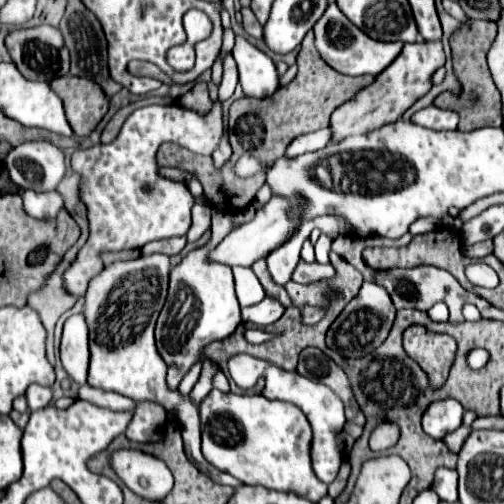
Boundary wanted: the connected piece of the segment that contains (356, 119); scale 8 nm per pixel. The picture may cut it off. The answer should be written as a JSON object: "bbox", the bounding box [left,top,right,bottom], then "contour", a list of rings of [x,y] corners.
{"bbox":[329,42,445,142],"contour":[[[415,42],[415,44],[405,44],[401,54],[397,56],[395,62],[391,62],[381,74],[375,76],[373,84],[365,86],[363,92],[335,108],[331,114],[331,140],[329,142],[339,142],[345,136],[353,134],[369,134],[375,128],[381,128],[389,122],[399,120],[407,108],[411,108],[421,96],[425,96],[431,90],[431,76],[433,72],[445,64],[445,52],[441,42]]]}

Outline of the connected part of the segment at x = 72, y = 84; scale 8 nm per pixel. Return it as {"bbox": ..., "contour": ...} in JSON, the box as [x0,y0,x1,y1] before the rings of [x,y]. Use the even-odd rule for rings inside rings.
{"bbox":[49,74,109,138],"contour":[[[67,74],[51,80],[49,86],[63,100],[65,114],[73,132],[79,138],[89,136],[109,108],[109,100],[99,84]]]}

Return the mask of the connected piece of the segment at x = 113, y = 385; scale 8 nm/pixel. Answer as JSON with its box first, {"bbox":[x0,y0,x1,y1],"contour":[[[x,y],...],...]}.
{"bbox":[83,252,241,486],"contour":[[[155,252],[127,262],[113,262],[105,266],[97,276],[91,278],[89,290],[85,294],[85,310],[83,310],[89,326],[89,350],[91,350],[87,384],[93,388],[123,394],[127,398],[133,398],[135,402],[155,400],[163,404],[167,410],[175,408],[177,416],[169,414],[169,420],[178,418],[178,423],[185,430],[181,431],[181,435],[187,458],[217,484],[237,486],[241,484],[239,480],[213,468],[203,458],[201,446],[199,446],[201,430],[199,430],[197,406],[189,398],[181,398],[177,392],[171,392],[165,384],[165,362],[157,352],[157,346],[153,340],[153,328],[167,296],[169,270],[171,270],[169,256]]]}

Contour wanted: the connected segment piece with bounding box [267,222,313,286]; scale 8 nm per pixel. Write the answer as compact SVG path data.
M313 222L303 224L295 236L291 236L291 240L287 244L283 244L281 248L277 248L275 252L271 252L267 256L267 268L269 274L273 278L273 282L277 286L285 286L291 280L291 274L295 270L295 264L299 260L299 252L301 252L301 244L303 240L309 236L309 232L313 230Z

